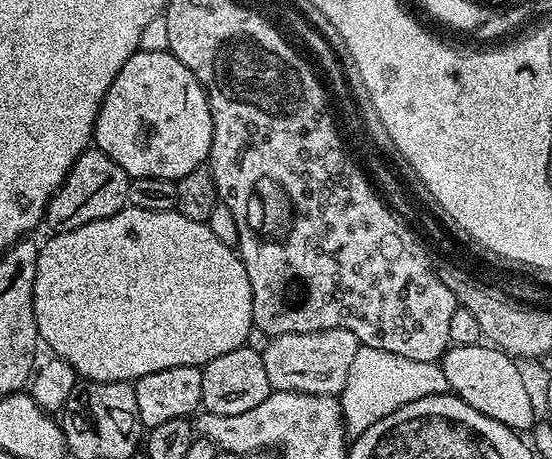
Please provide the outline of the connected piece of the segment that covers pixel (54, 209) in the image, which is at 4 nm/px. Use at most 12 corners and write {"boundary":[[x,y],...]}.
{"boundary":[[97,147],[46,204],[51,234],[127,208],[130,176]]}

